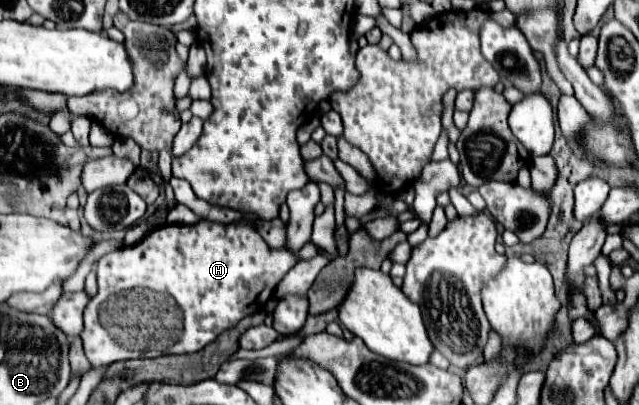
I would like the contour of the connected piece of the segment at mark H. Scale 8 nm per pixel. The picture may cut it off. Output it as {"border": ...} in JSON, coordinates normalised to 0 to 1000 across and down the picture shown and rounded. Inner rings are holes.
{"border":[[[310,546],[304,556],[254,556],[244,560],[210,610],[191,610],[163,630],[150,649],[153,723],[131,768],[131,872],[144,906],[169,906],[182,891],[228,886],[250,877],[307,872],[332,847],[347,817],[366,807],[385,778],[410,763],[429,728],[438,689],[463,654],[454,620],[429,620],[404,580],[391,551],[332,551]],[[257,723],[272,738],[279,768],[263,758]]]}

